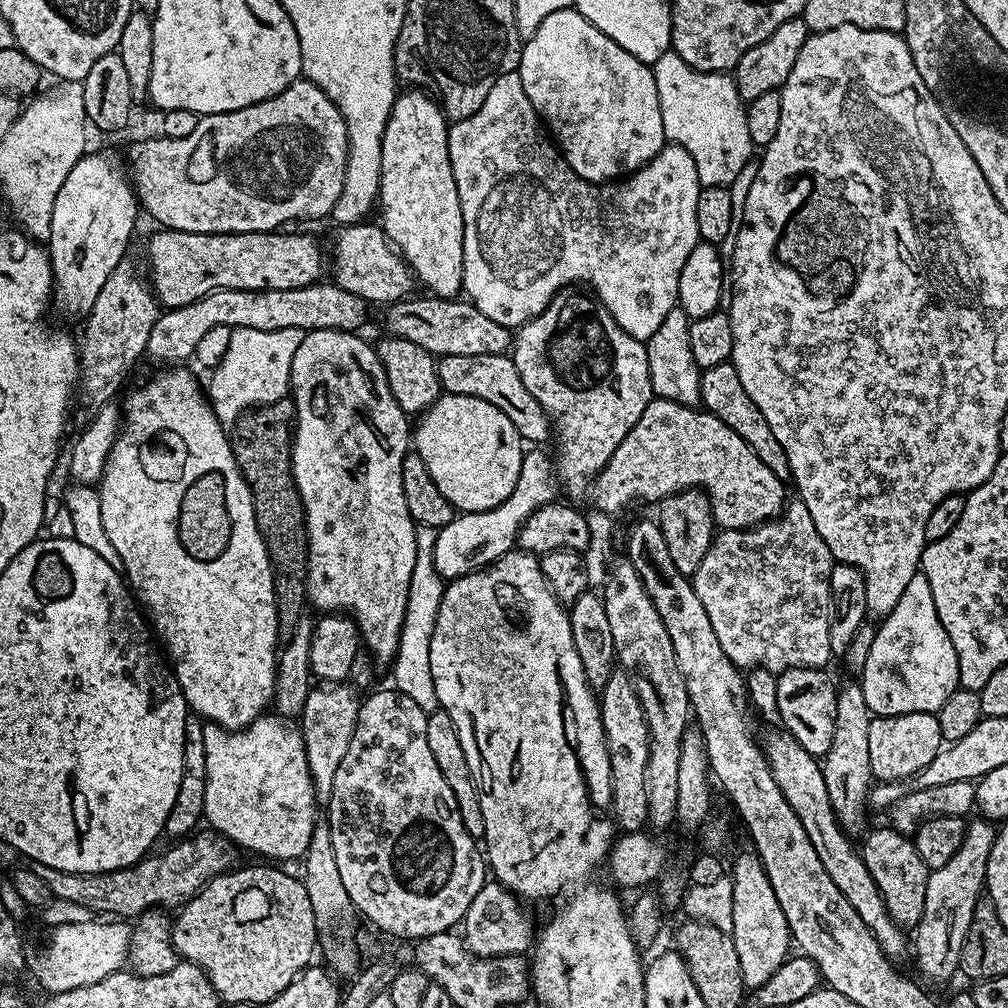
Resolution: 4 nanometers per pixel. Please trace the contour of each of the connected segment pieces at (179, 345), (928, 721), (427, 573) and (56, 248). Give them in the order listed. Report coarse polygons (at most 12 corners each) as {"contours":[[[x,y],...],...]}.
{"contours":[[[334,282],[226,290],[161,311],[147,355],[180,366],[214,326],[360,330]],[[930,712],[876,716],[870,770],[908,782],[942,747]],[[416,529],[414,575],[395,691],[437,711],[430,638],[446,581],[434,566],[437,529]],[[92,152],[66,174],[54,304],[87,317],[136,228],[126,168]]]}

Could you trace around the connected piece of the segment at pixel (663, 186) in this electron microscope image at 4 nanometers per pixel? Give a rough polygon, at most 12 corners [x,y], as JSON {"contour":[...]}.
{"contour":[[519,71],[448,130],[464,286],[519,329],[584,285],[678,304],[694,158],[574,174]]}

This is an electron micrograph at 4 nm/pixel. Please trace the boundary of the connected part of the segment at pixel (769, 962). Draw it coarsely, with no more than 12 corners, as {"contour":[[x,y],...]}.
{"contour":[[755,850],[730,864],[745,989],[762,986],[794,941]]}

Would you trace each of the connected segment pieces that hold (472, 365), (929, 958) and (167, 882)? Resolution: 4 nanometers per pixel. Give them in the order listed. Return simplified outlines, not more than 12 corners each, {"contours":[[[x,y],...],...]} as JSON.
{"contours":[[[511,355],[439,357],[441,389],[498,406],[525,442],[554,429]],[[969,819],[931,869],[910,944],[928,980],[960,972],[998,831]],[[206,828],[117,871],[31,863],[49,893],[132,920],[180,908],[239,861]]]}

